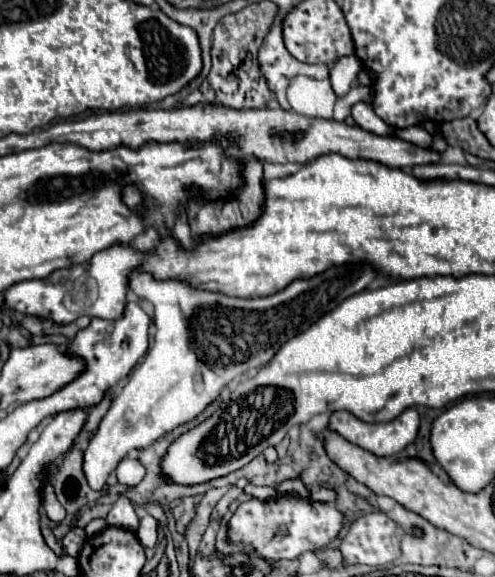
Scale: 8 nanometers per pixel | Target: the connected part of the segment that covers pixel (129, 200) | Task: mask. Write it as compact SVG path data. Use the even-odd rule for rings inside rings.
M127 187L123 191L123 201L131 207L131 209L139 209L141 207L141 191L137 187Z

